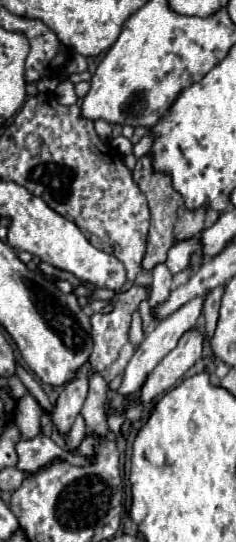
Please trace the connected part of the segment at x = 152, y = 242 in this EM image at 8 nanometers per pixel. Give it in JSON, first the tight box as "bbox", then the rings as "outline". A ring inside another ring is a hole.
{"bbox":[133,153,207,269],"outline":[[[147,153],[141,159],[137,159],[137,165],[133,169],[133,179],[139,185],[139,189],[147,195],[149,209],[151,209],[151,229],[149,229],[149,241],[147,241],[147,253],[143,259],[143,269],[151,269],[157,263],[165,261],[167,249],[183,239],[195,237],[205,227],[205,211],[207,207],[199,207],[197,211],[187,211],[181,195],[171,187],[171,179],[165,173],[157,173],[153,169],[153,155]]]}

